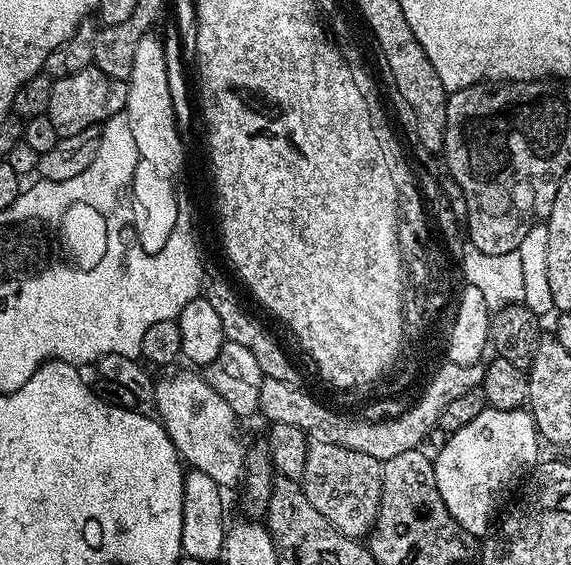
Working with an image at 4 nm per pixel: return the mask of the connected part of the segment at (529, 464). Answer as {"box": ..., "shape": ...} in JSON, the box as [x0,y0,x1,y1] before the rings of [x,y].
{"box":[433,407,541,537],"shape":[[[486,407],[467,425],[450,433],[433,458],[435,482],[448,512],[465,532],[484,537],[503,498],[520,485],[540,461],[541,440],[532,413]]]}

